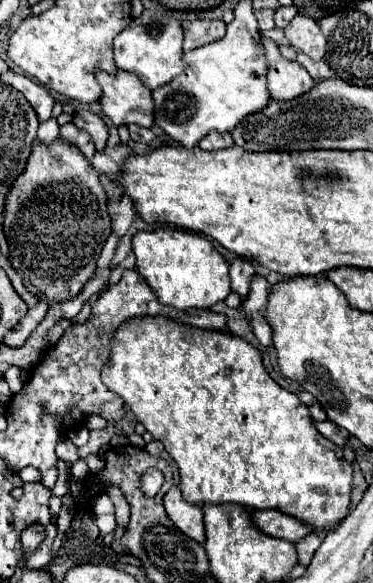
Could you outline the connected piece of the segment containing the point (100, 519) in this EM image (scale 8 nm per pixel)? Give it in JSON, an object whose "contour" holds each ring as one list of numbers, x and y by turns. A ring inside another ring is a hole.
{"contour":[[114,514,97,516,96,523,102,536,113,533,117,525]]}

